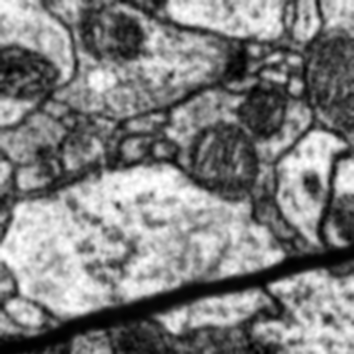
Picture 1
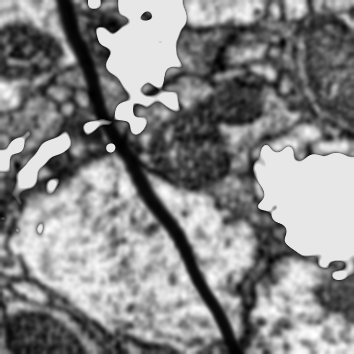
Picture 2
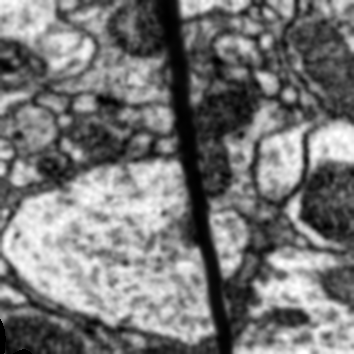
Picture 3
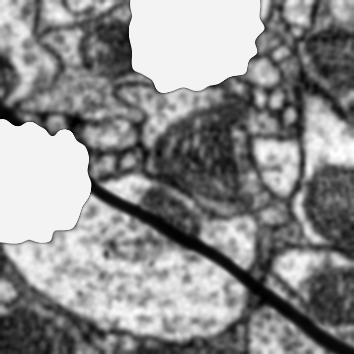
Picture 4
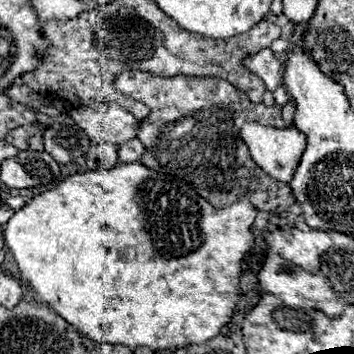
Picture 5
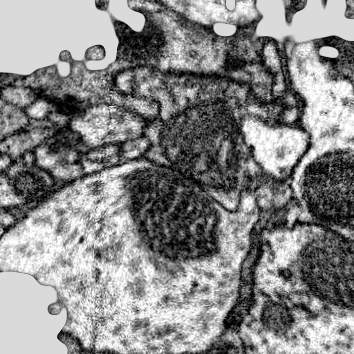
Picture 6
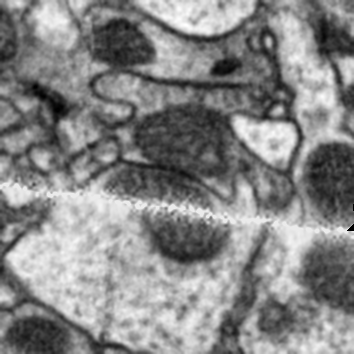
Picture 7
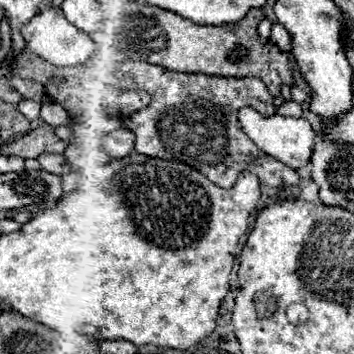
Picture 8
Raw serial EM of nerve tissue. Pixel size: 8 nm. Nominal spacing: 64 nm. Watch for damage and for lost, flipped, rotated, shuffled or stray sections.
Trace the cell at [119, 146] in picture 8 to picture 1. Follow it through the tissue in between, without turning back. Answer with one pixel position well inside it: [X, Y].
[162, 150]

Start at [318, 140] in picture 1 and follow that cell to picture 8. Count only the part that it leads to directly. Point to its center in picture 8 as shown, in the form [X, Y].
[291, 140]

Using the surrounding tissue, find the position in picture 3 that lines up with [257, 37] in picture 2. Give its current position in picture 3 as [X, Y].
[244, 28]

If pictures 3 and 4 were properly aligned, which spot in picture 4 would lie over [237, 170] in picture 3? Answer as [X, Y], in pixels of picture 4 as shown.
[246, 173]

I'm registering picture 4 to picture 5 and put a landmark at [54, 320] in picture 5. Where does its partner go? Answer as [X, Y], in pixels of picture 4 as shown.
[53, 316]

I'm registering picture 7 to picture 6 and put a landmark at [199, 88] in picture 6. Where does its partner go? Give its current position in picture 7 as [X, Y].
[183, 92]

